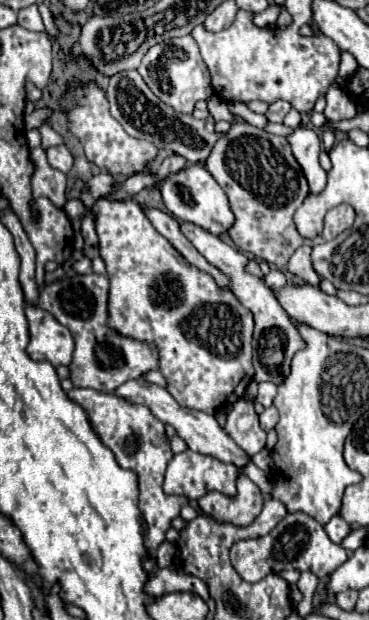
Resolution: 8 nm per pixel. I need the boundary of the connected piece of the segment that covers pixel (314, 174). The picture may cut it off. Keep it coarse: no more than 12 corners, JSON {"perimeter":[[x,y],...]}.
{"perimeter":[[298,126],[286,136],[302,166],[310,194],[326,188],[326,172],[318,162],[320,138]]}

